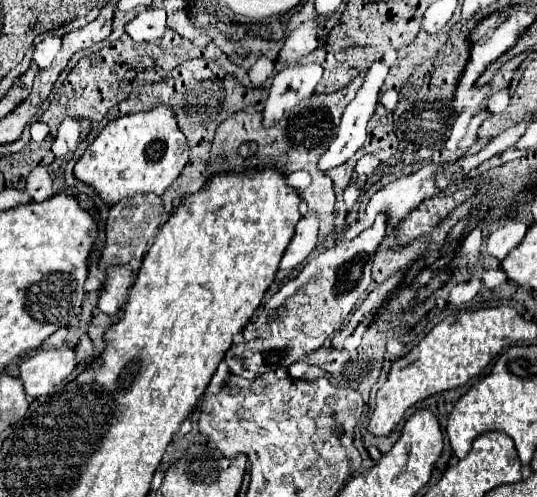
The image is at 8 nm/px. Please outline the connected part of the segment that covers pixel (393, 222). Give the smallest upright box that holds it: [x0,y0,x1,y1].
[336,165,440,243]

